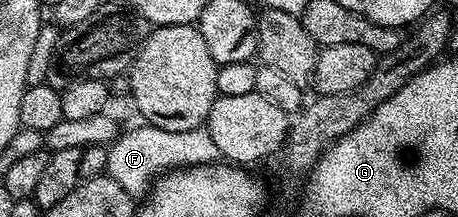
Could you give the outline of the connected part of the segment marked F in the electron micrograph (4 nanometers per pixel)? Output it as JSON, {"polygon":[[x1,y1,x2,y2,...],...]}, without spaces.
{"polygon":[[142,123,121,132,107,150,107,176,114,179,134,201,143,200,148,195,158,176,189,165,213,164,219,158,214,139,205,126,190,131,166,131]]}

